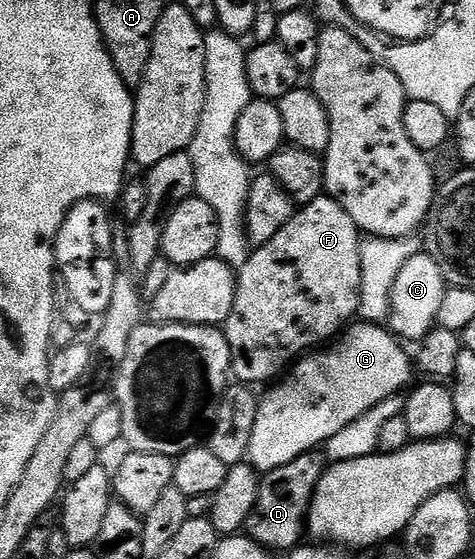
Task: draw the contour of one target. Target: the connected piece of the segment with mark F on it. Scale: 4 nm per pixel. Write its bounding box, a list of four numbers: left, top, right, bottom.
[223,195,362,387]

